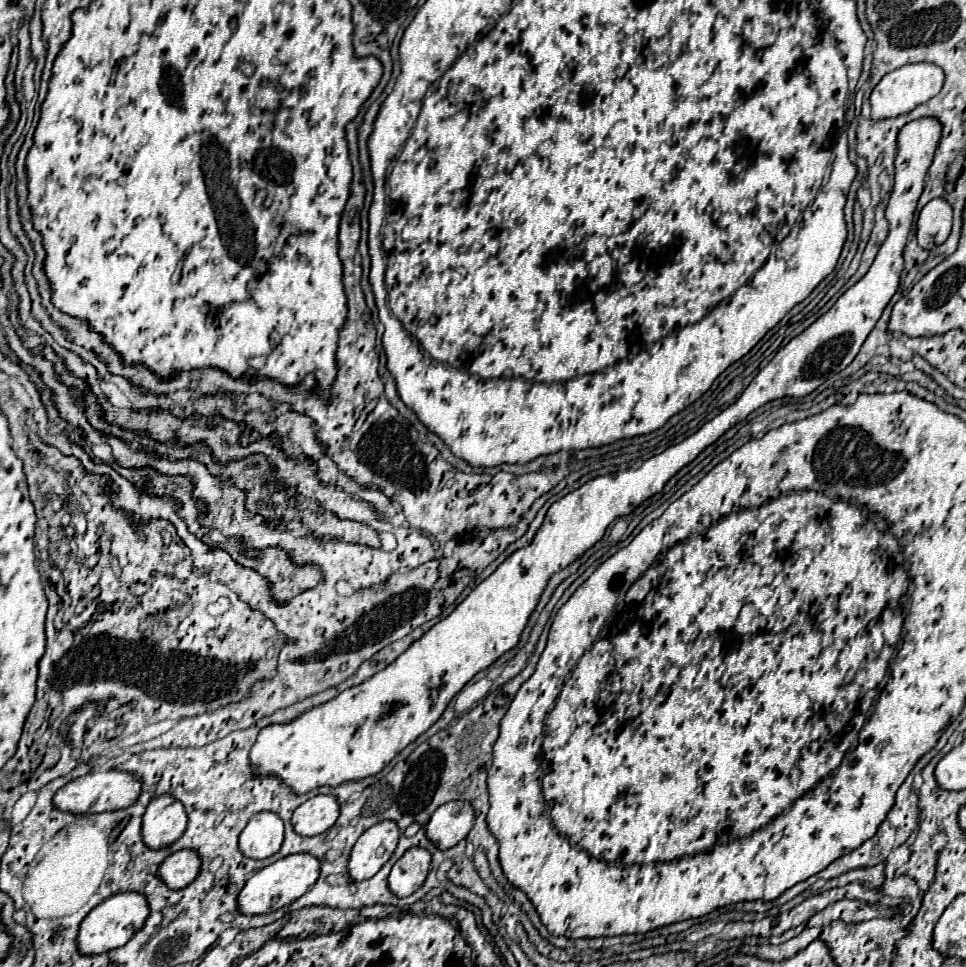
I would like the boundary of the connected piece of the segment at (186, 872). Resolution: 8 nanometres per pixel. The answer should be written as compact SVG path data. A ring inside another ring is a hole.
M182 849L182 851L176 851L176 853L168 855L160 863L156 875L170 889L182 889L188 883L192 883L192 879L196 879L198 871L200 871L200 857L196 855L196 851Z

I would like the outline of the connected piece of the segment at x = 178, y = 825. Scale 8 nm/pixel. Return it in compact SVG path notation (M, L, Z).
M156 795L150 799L142 817L142 837L152 849L174 843L186 829L188 817L184 805L172 795Z

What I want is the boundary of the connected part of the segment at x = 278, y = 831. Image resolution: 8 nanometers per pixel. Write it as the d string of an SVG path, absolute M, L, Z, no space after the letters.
M262 811L254 815L240 833L240 851L252 859L266 859L282 847L284 823L276 813Z

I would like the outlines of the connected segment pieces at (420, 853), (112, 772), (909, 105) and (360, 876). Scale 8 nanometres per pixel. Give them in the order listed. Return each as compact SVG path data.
M420 847L408 849L392 867L388 887L396 897L408 897L424 883L430 869L430 853Z
M100 769L100 771L90 771L84 777L78 777L70 783L66 783L62 789L56 791L52 797L52 803L58 811L64 813L102 813L102 811L114 811L114 809L124 809L130 807L136 801L136 795L140 795L140 781L134 775L128 775L124 771L116 769Z
M912 63L912 65L904 65L900 69L894 69L882 77L882 81L874 87L874 91L870 95L872 119L890 119L890 117L910 113L914 107L918 107L918 105L926 103L928 99L932 99L934 95L938 95L942 85L944 85L944 71L938 65Z
M380 821L356 841L348 861L348 873L354 883L374 877L382 865L392 857L398 845L398 825L394 821Z

